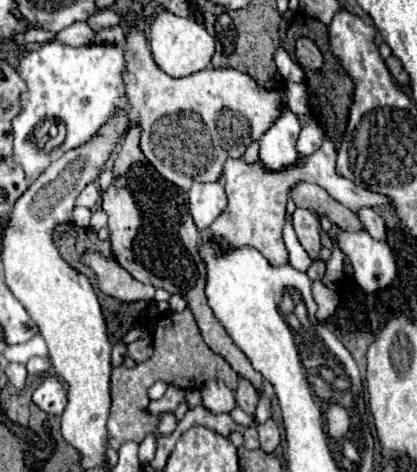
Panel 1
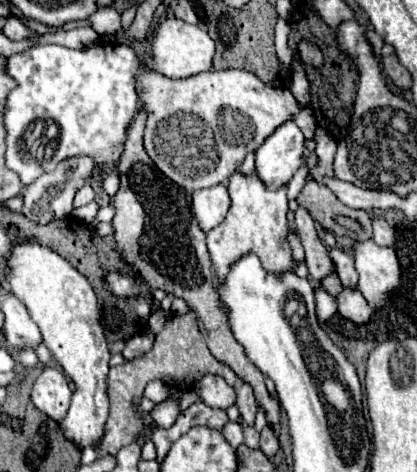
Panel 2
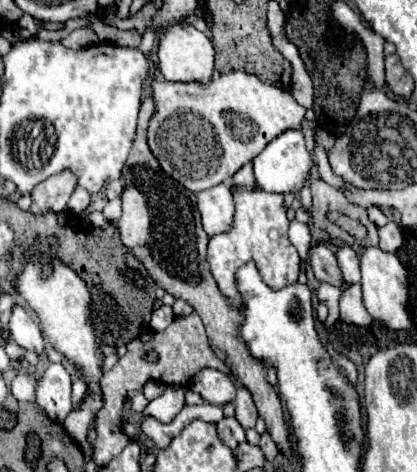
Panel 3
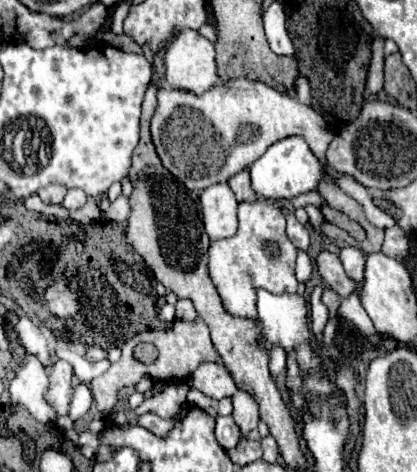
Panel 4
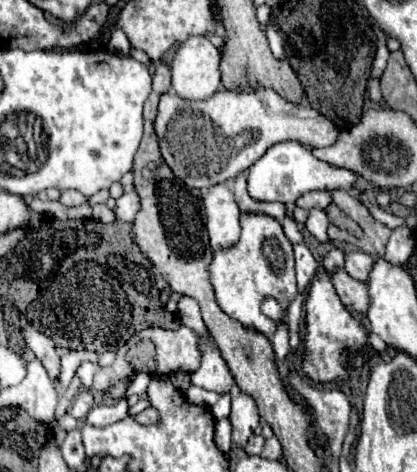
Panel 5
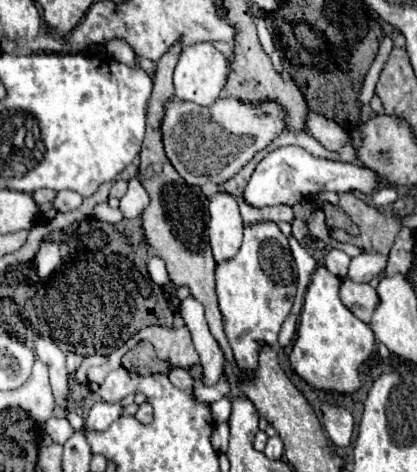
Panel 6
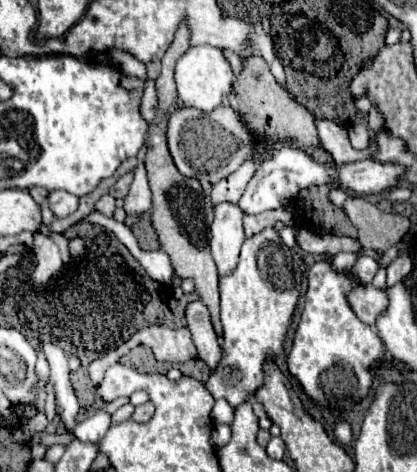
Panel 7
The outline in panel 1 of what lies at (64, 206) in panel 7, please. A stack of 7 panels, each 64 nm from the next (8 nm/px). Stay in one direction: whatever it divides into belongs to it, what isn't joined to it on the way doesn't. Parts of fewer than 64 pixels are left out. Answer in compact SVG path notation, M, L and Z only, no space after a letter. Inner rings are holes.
M88 184L82 190L82 194L78 196L76 206L84 206L84 208L90 208L92 210L96 206L96 202L98 202L98 188L96 188L96 184Z

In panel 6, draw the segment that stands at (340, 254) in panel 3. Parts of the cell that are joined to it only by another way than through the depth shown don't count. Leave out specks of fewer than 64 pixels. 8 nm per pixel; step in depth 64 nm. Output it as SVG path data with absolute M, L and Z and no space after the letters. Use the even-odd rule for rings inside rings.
M362 252L352 258L348 266L348 276L354 282L370 282L370 276L376 276L384 268L386 268L386 256Z

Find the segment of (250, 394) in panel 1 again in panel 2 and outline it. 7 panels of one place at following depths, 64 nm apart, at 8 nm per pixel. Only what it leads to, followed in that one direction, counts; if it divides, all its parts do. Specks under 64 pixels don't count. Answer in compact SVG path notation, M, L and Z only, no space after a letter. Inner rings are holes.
M238 380L236 386L234 386L234 390L236 390L236 406L240 408L240 414L242 414L244 422L248 426L254 426L254 414L258 410L258 402L254 398L252 388L246 382Z

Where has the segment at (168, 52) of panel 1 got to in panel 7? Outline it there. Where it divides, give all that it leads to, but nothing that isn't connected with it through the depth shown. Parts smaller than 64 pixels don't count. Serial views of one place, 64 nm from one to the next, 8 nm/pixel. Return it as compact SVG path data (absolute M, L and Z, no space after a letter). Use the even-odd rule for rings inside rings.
M192 46L178 60L174 80L176 80L176 88L178 88L178 100L182 104L210 112L216 106L220 106L226 100L226 96L230 94L234 74L232 74L232 68L230 68L228 60L224 58L222 50L212 48L212 46Z

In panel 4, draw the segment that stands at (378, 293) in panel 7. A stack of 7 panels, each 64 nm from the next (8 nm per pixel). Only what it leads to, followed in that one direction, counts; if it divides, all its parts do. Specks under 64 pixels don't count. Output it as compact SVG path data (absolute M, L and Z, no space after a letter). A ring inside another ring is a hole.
M322 250L316 256L316 268L318 268L318 274L324 280L324 284L328 284L332 290L336 290L342 298L352 294L352 290L356 288L356 282L344 274L342 262L336 254Z

